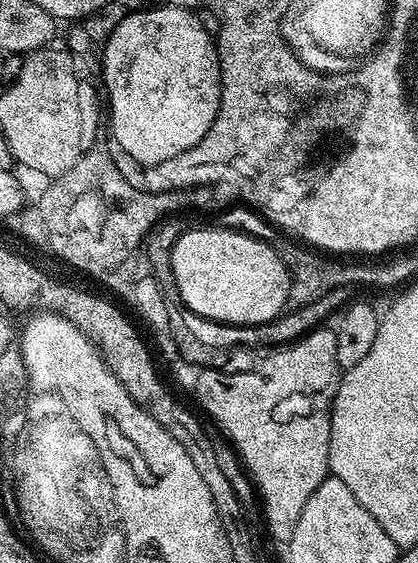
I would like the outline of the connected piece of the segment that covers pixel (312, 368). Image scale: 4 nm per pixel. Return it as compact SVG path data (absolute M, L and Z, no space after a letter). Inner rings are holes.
M320 327L312 329L310 333L300 337L291 344L276 348L259 366L256 367L255 373L222 373L219 367L207 367L202 370L203 373L199 378L194 378L195 393L199 396L199 405L220 425L222 436L231 442L236 454L241 458L242 464L245 466L246 472L249 474L254 488L263 496L263 517L267 520L267 529L271 532L271 537L276 543L284 543L290 539L293 527L297 527L297 519L301 519L301 511L305 511L305 503L309 499L309 495L313 495L313 491L317 491L317 487L329 475L331 464L329 463L329 439L331 438L331 408L335 402L335 396L339 390L339 378L341 370L337 363L337 339L335 338L334 328Z

